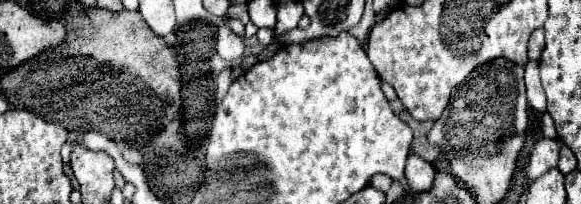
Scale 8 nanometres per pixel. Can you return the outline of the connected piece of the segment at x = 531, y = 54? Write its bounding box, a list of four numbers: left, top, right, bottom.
[528,27,544,61]

